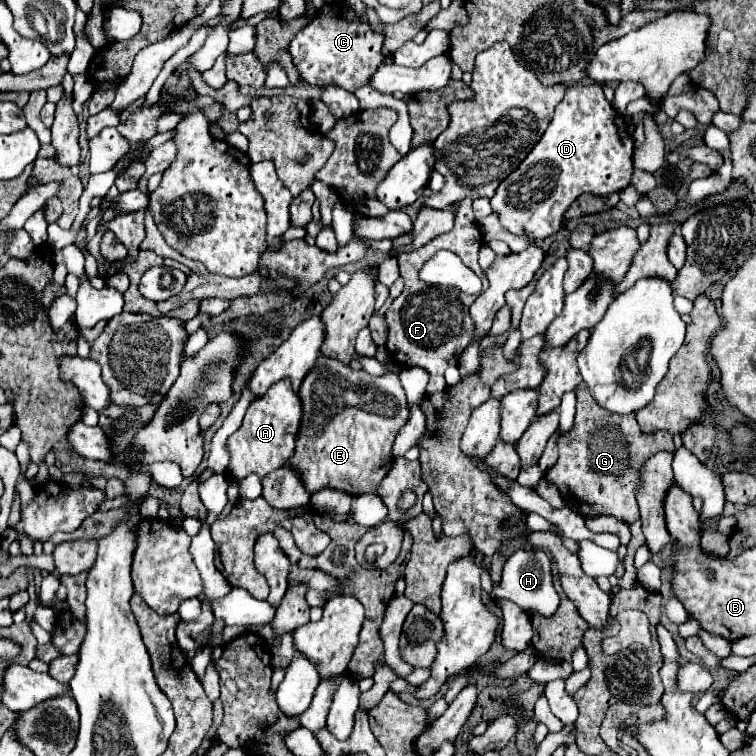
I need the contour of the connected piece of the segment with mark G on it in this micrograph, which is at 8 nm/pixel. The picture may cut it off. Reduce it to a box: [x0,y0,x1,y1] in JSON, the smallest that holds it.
[545,384,673,524]

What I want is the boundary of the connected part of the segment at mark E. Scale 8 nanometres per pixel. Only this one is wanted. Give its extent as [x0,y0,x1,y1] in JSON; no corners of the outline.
[287,354,409,496]

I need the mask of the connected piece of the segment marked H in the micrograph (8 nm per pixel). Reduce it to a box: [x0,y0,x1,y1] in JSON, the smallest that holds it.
[493,550,559,616]

